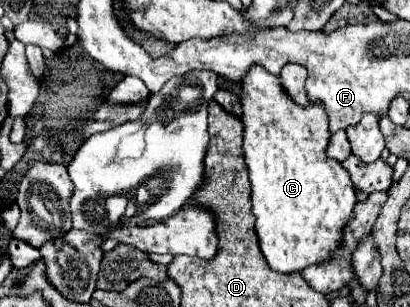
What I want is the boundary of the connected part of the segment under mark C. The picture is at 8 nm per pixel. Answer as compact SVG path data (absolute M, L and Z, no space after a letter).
M252 65L244 75L240 103L240 119L244 125L242 149L250 175L252 215L256 217L256 235L270 269L278 273L292 273L302 271L306 265L328 259L342 241L342 229L356 205L356 189L352 187L350 175L342 163L326 155L330 131L322 103L310 101L306 107L298 105L282 87L280 77L266 73L262 65Z

